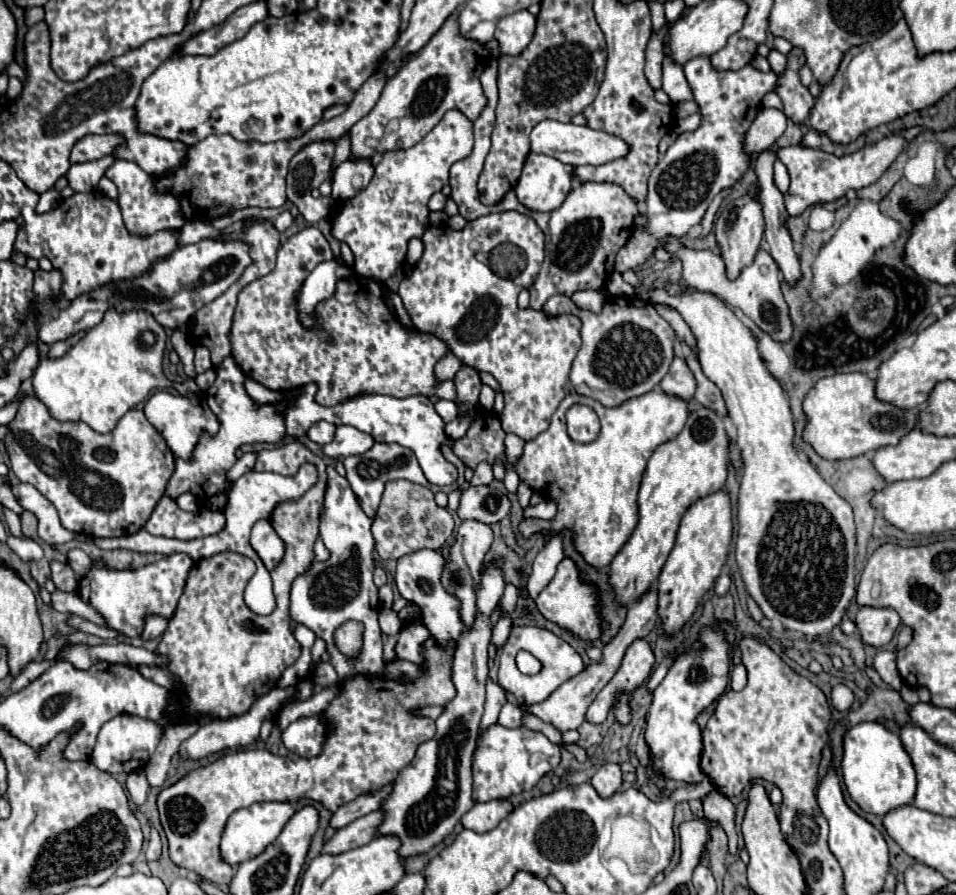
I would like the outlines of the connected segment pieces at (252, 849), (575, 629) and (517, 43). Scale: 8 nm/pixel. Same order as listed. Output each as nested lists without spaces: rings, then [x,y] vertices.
[[[259,802],[259,804],[253,804],[251,808],[235,810],[229,816],[223,830],[221,860],[227,862],[229,866],[235,866],[263,854],[265,848],[281,834],[283,826],[293,814],[295,814],[295,804],[285,804],[285,802]]]
[[[563,558],[563,562],[557,568],[557,574],[549,582],[549,586],[537,596],[535,604],[537,604],[539,612],[547,620],[551,620],[557,626],[569,630],[573,636],[579,636],[581,640],[595,640],[601,634],[601,628],[599,628],[599,606],[597,606],[595,588],[585,584],[585,582],[581,582],[577,566],[569,558]]]
[[[519,10],[501,18],[495,30],[495,38],[499,42],[501,54],[511,54],[511,56],[521,54],[533,38],[535,22],[537,22],[537,16],[533,16],[527,10]]]

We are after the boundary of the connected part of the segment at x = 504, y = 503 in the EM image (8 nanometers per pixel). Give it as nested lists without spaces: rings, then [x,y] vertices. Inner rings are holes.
[[[469,486],[463,490],[457,516],[461,520],[477,520],[483,524],[495,524],[507,518],[509,514],[509,500],[491,486]]]

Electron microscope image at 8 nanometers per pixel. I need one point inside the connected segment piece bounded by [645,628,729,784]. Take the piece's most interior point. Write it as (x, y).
(697, 679)

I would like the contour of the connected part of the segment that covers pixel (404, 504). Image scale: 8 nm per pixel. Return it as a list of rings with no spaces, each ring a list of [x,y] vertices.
[[[391,480],[385,484],[385,492],[377,510],[377,516],[373,518],[373,538],[375,548],[383,560],[397,560],[409,552],[417,552],[421,548],[437,550],[441,548],[451,536],[453,536],[453,516],[439,508],[433,500],[433,492],[421,484],[409,482],[409,480]]]

